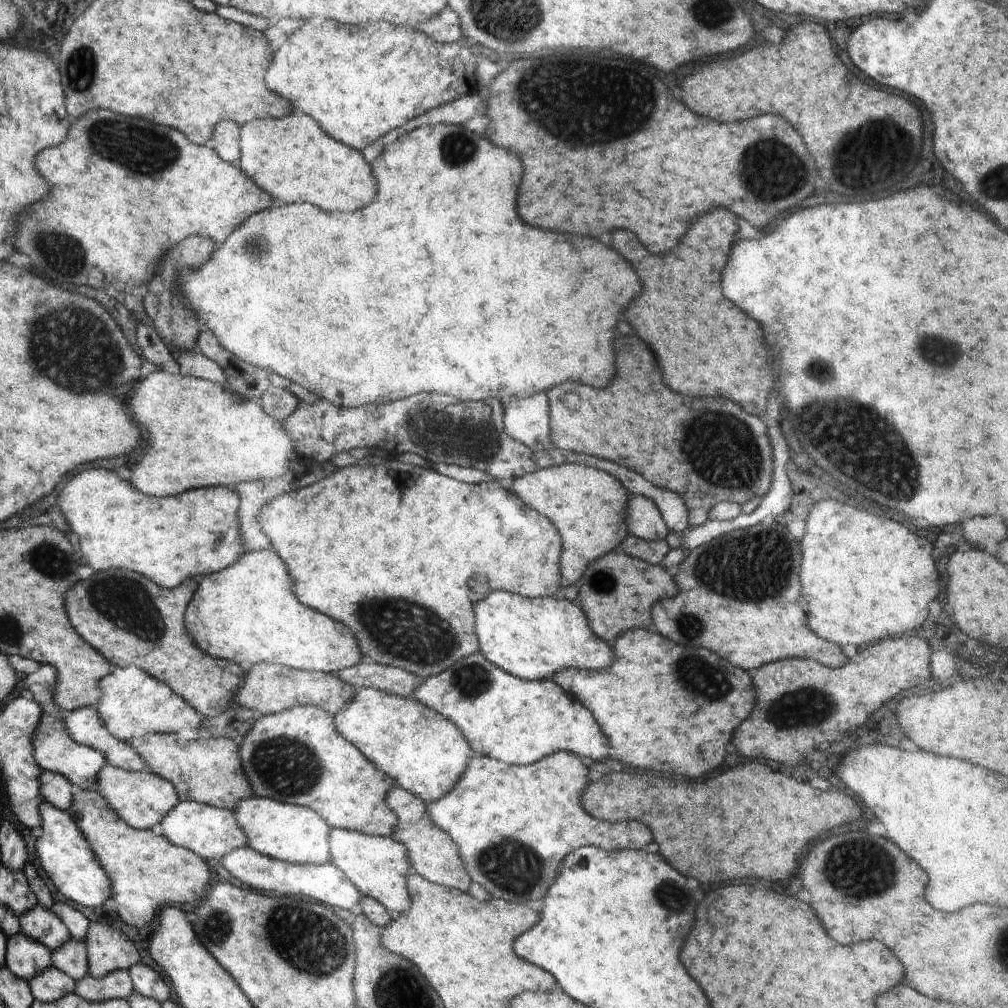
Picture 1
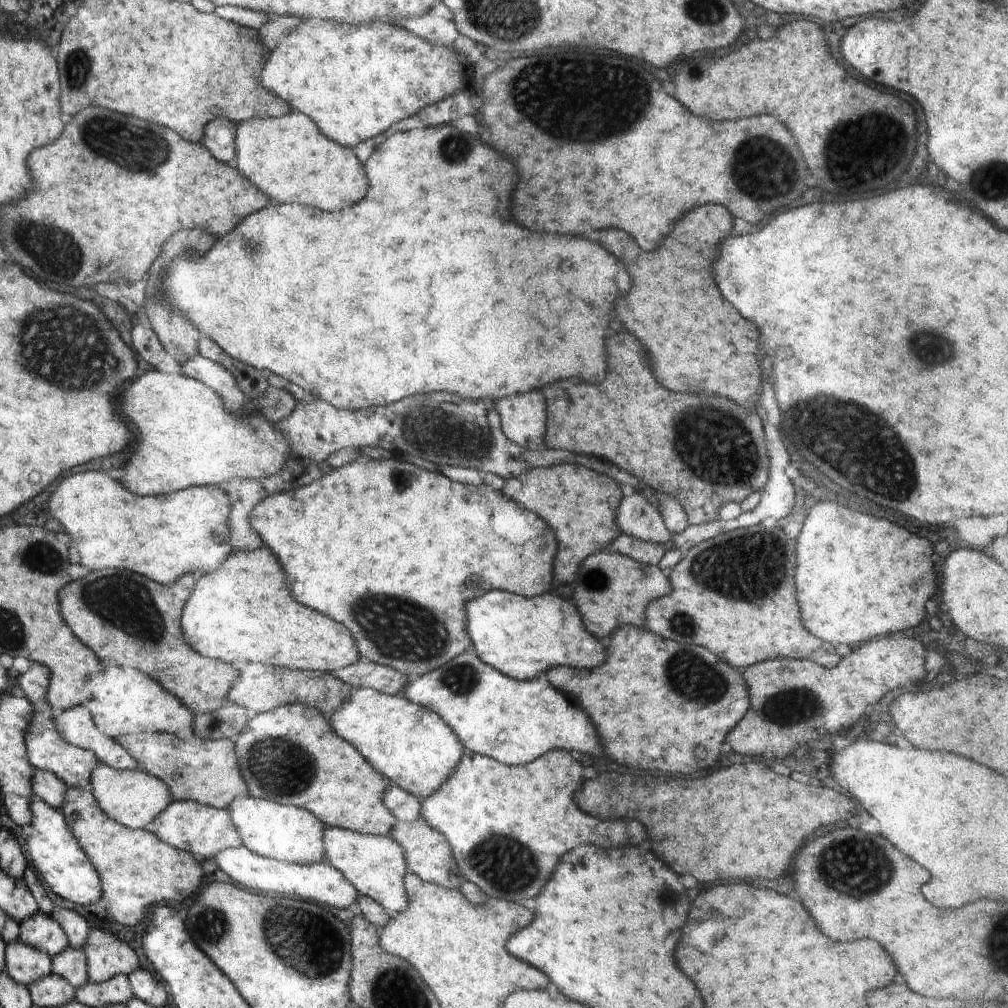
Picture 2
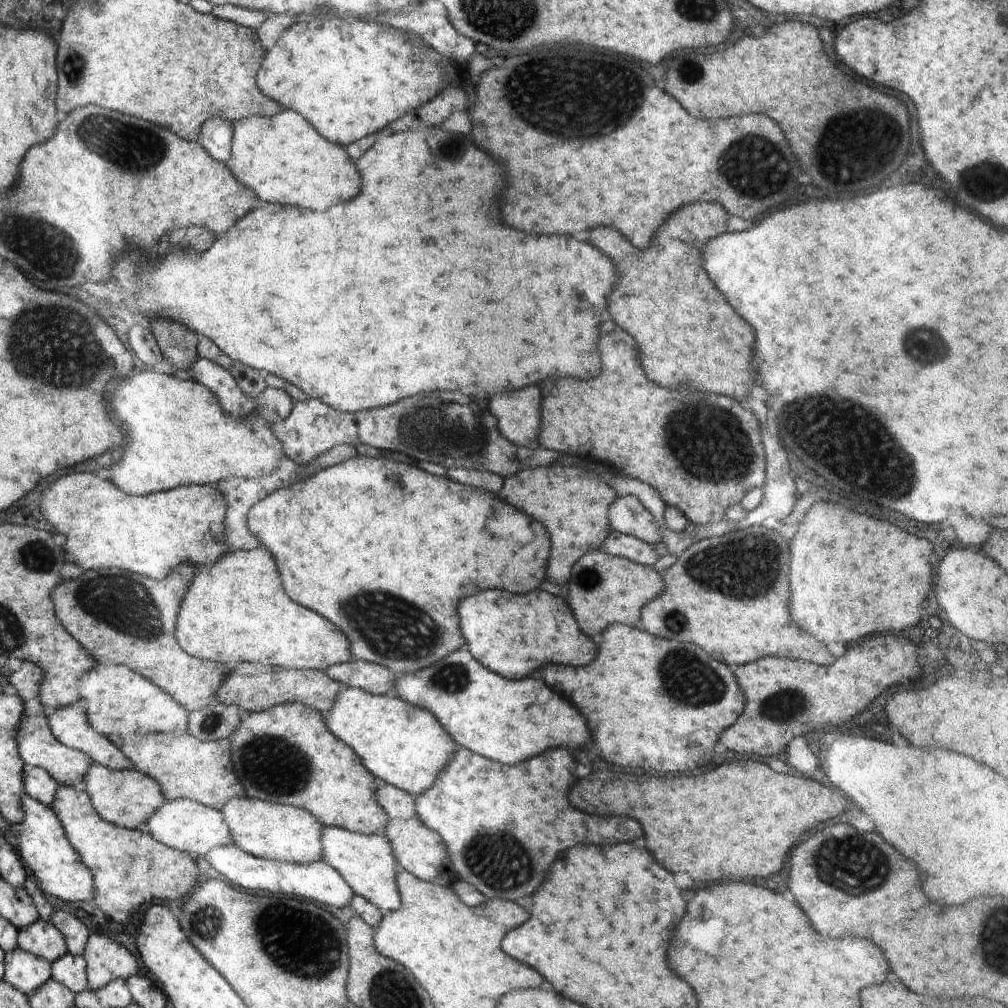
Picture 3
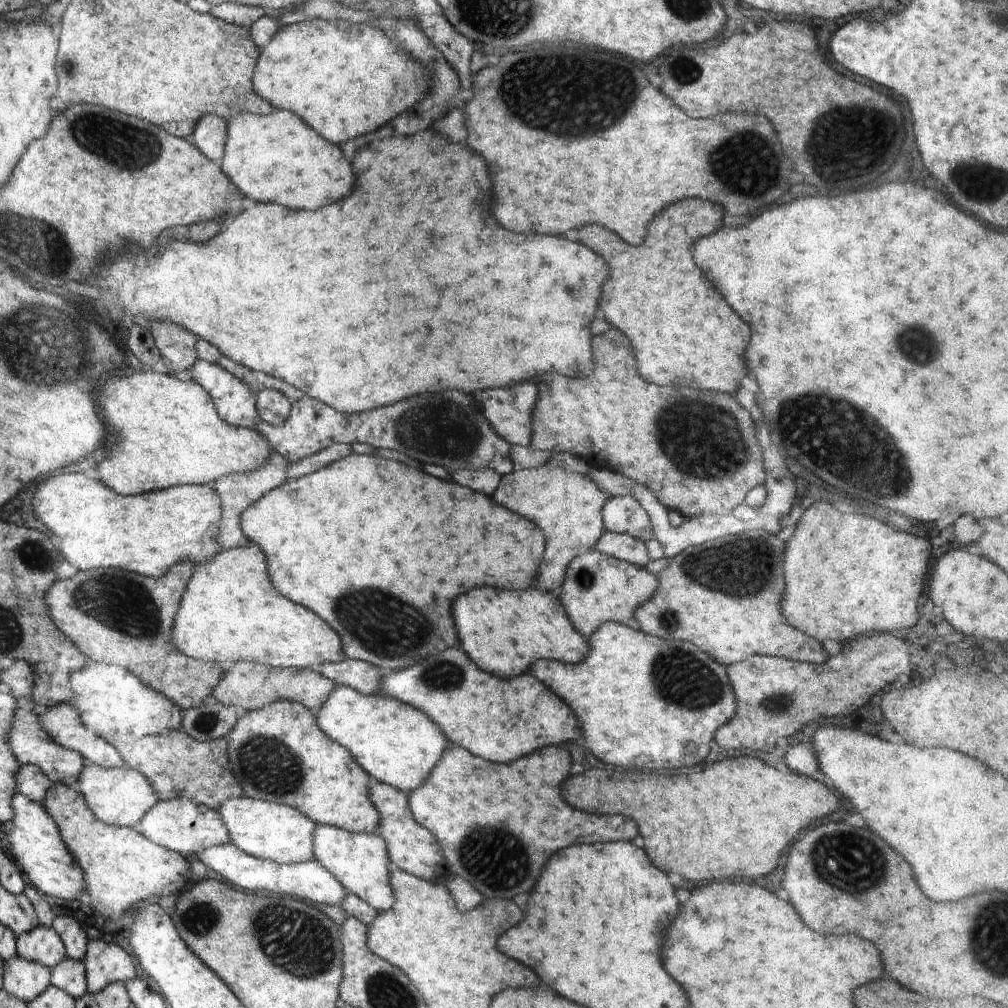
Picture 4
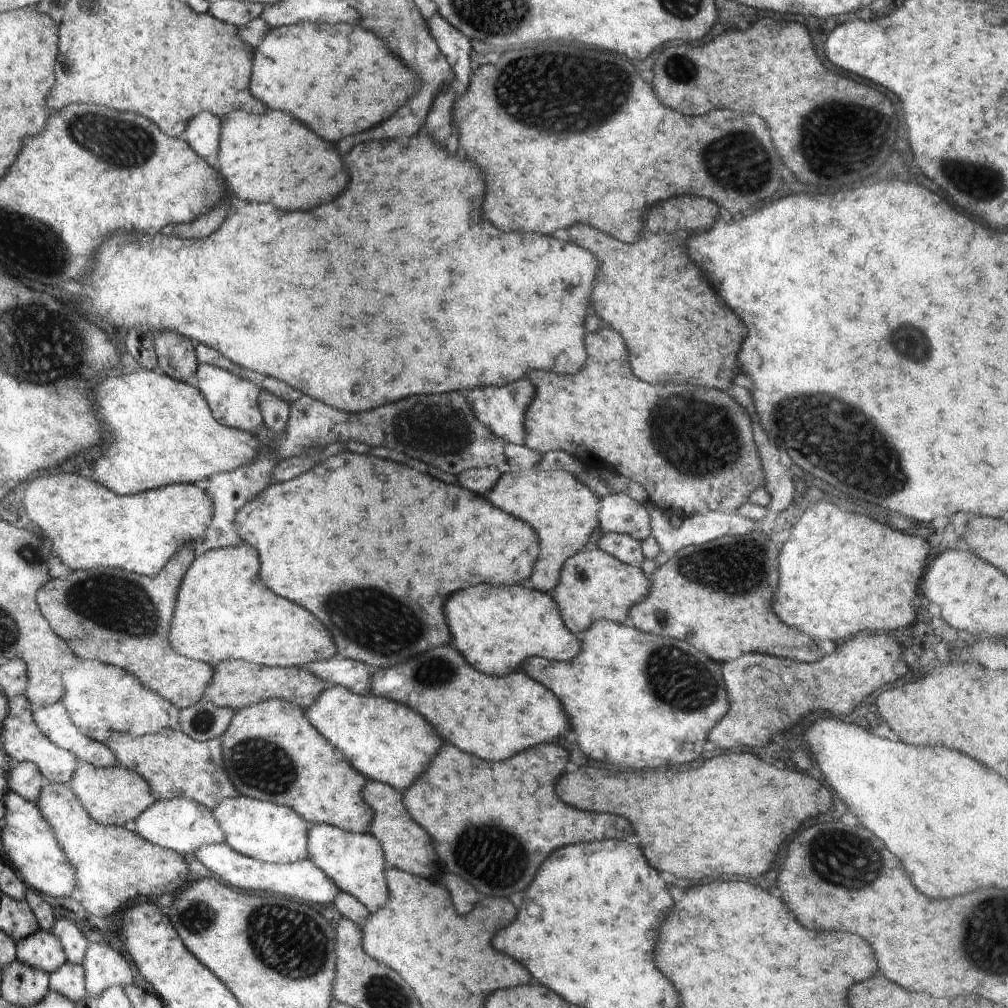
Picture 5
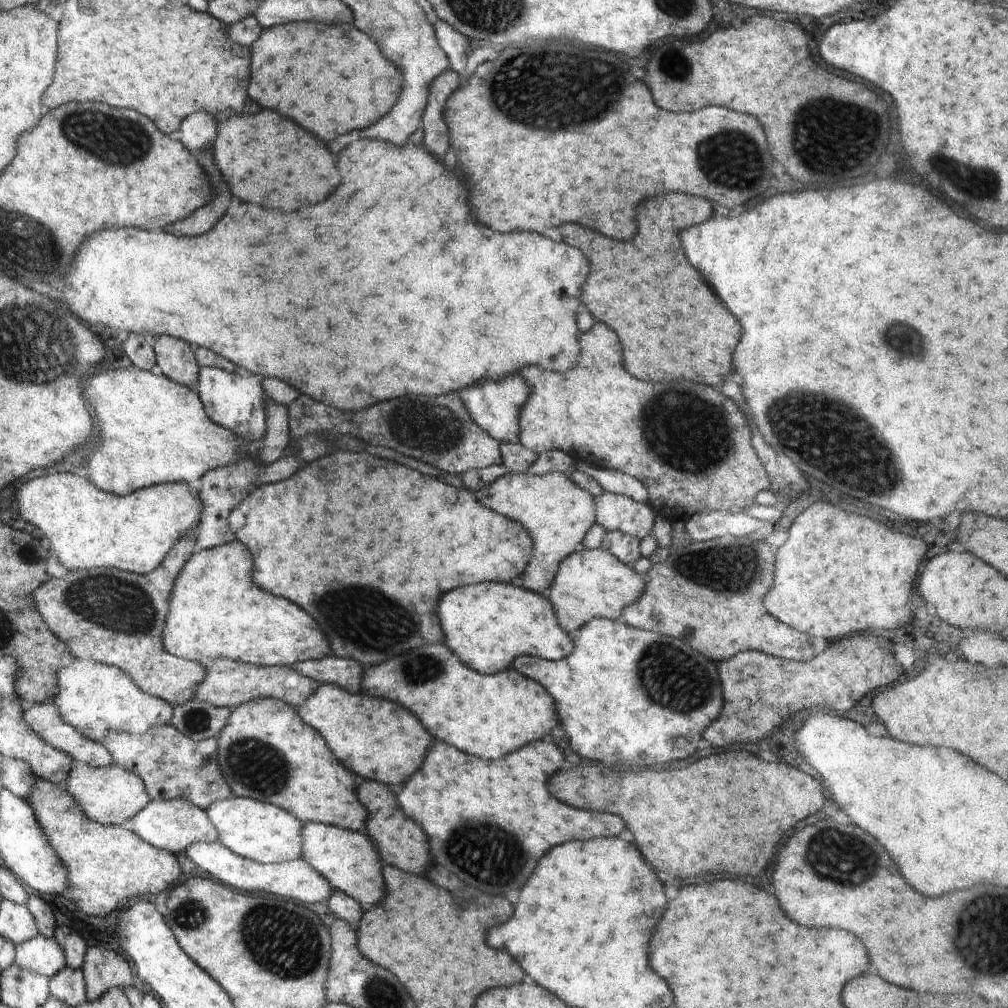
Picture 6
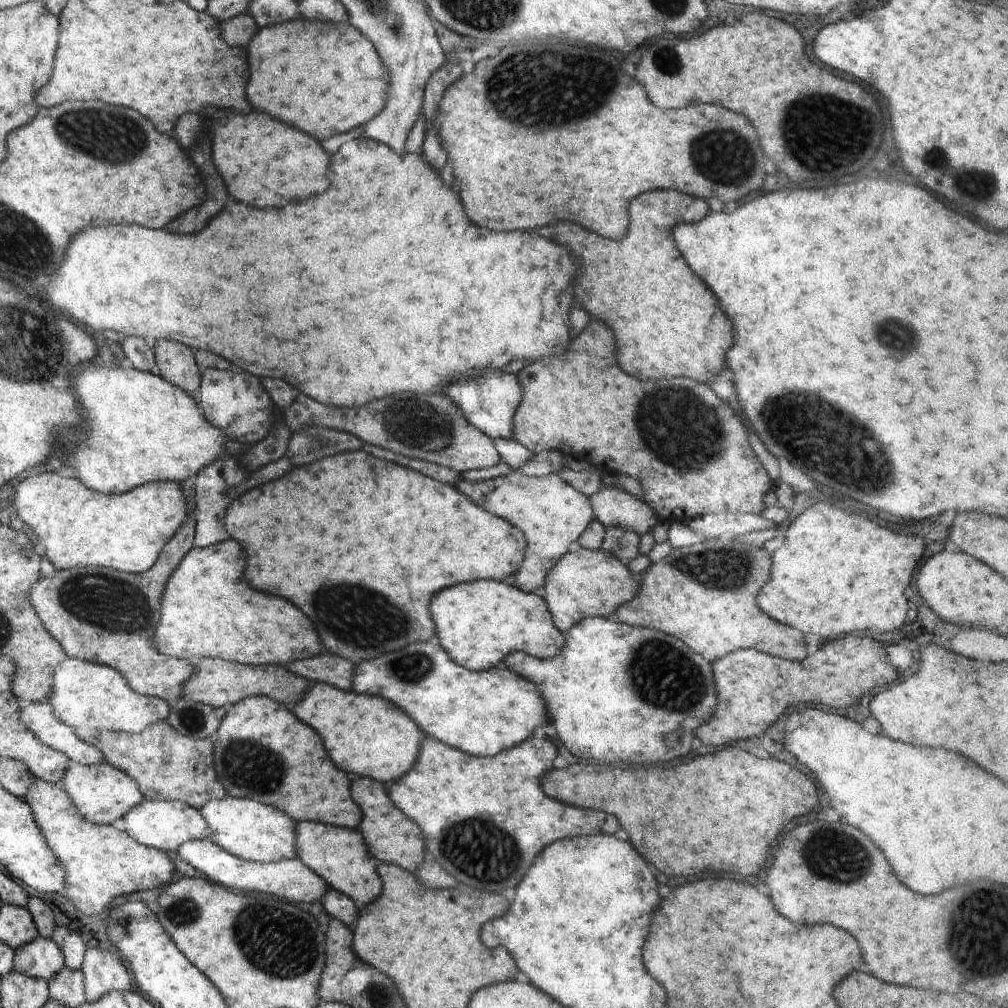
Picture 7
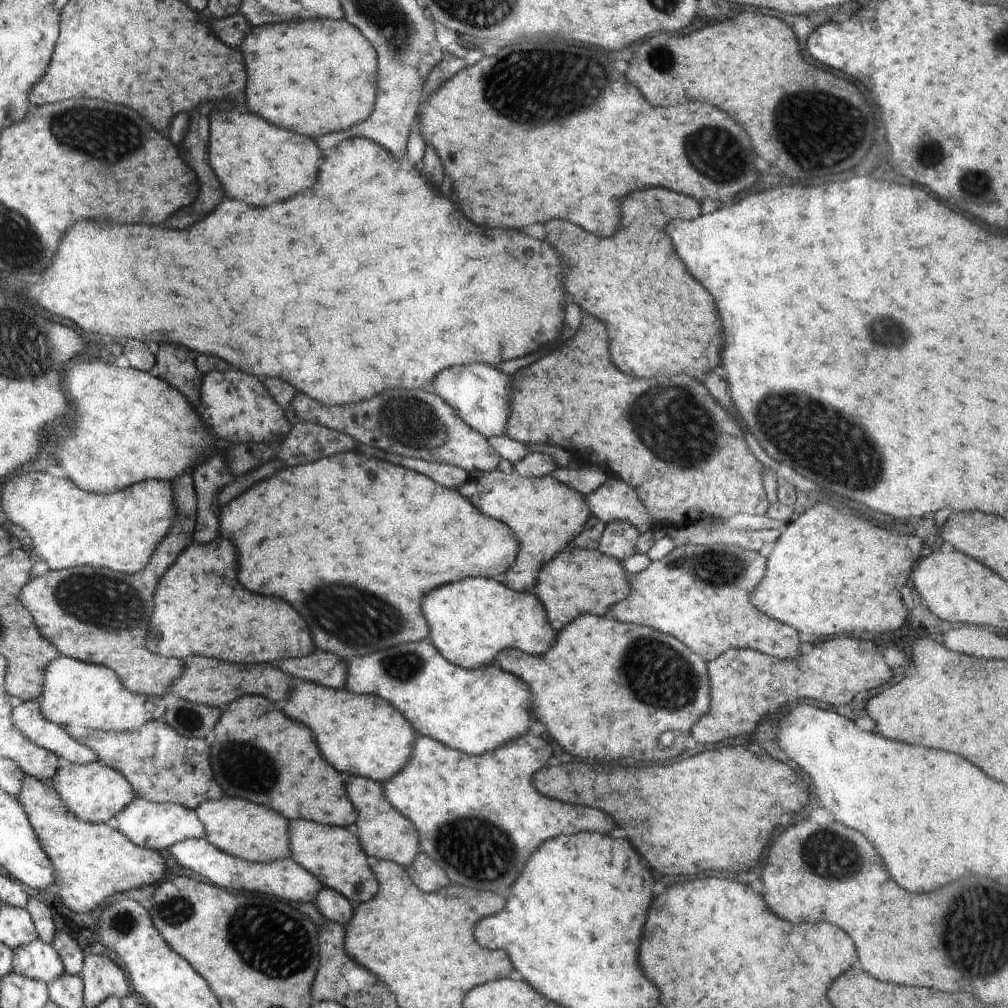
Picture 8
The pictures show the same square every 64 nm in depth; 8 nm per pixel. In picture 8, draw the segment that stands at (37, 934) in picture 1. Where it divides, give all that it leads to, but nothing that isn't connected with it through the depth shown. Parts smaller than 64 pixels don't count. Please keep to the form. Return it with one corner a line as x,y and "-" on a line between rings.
36,939
30,945
13,952
12,972
17,975
49,985
64,970
60,954
54,950
51,942
46,944

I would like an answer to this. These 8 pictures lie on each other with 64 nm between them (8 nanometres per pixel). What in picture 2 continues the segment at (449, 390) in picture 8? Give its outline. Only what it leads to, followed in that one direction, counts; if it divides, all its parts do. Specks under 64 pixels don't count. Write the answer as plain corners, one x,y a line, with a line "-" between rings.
540,390
505,396
495,401
495,409
500,415
501,429
508,440
526,450
547,448
547,408

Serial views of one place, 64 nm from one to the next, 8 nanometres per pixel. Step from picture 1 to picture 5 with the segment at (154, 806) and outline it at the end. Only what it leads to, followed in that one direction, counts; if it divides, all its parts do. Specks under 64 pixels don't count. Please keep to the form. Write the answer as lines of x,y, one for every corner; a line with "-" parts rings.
81,761
69,786
85,805
90,816
103,825
124,827
130,820
136,820
138,816
144,814
149,806
157,801
152,796
146,780
120,764
104,768

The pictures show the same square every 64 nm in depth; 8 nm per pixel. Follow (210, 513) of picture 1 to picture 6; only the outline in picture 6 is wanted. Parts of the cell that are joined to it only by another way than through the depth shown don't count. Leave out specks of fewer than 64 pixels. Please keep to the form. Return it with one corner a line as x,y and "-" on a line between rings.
72,474
38,476
26,482
18,492
18,502
24,520
32,522
38,530
44,532
44,536
50,540
50,550
68,570
110,566
118,570
148,574
162,564
167,552
178,539
190,531
197,534
203,513
202,499
194,489
188,487
187,483
162,483
142,487
142,490
130,496
116,496
100,492
88,480

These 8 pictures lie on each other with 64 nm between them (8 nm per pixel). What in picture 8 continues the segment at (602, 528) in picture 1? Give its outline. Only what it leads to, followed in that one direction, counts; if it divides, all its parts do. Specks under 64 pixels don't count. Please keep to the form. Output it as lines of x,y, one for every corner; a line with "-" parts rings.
497,470
490,471
466,479
457,490
484,514
507,524
519,538
518,558
499,581
520,592
535,592
539,570
571,546
591,515
585,497
551,474
525,477
516,472
506,474

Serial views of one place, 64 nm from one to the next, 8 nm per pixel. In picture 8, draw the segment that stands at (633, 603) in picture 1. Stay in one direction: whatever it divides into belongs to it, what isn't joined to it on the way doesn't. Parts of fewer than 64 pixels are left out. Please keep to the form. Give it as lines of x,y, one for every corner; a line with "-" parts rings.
569,547
558,553
539,570
535,594
546,609
551,627
560,632
580,615
605,616
617,602
631,591
628,573
617,558
602,554
598,549

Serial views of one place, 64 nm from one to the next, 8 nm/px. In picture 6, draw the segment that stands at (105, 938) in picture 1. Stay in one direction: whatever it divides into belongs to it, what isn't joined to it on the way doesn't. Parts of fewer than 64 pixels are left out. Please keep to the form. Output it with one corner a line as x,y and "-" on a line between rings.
101,946
87,947
83,967
87,1000
95,1001
113,988
132,986
132,970
128,962

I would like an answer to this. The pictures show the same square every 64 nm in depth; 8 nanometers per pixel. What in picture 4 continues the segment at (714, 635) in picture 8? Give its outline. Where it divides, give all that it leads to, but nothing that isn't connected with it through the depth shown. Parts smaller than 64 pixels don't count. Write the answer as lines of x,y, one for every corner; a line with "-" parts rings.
747,529
737,535
726,535
718,540
686,547
679,555
671,557
657,575
658,588
649,601
636,609
633,625
655,637
692,642
726,667
752,655
780,656
793,661
824,664
829,658
822,644
792,628
782,616
782,558
784,544
763,529

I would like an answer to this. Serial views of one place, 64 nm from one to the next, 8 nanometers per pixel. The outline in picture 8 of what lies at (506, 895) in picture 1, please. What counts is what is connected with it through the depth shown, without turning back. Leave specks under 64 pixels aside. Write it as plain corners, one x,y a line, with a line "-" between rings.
528,732
518,740
484,754
484,758
470,756
433,738
418,735
411,750
410,762
383,784
383,793
400,814
414,823
422,852
446,872
452,883
478,890
498,890
510,886
518,878
530,854
536,852
544,840
583,832
608,834
614,828
614,820
610,820
610,816
600,809
544,798
532,786
532,776
548,764
550,756
550,744
542,738
532,738

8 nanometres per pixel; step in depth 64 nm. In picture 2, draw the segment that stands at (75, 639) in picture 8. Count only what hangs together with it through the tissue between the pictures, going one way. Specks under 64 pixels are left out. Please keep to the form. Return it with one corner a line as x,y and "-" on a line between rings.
106,568
100,572
90,572
78,582
70,582
62,588
62,616
73,633
84,643
90,644
92,652
102,656
102,664
118,664
118,666
132,666
140,672
146,672
150,678
160,682
168,692
172,692
182,704
186,704
192,712
204,714
216,710
227,700
227,692
239,672
224,661
198,655
197,652
184,642
182,628
180,628
180,614
194,590
194,576
186,574
172,586
162,586
146,576
128,570
114,570

